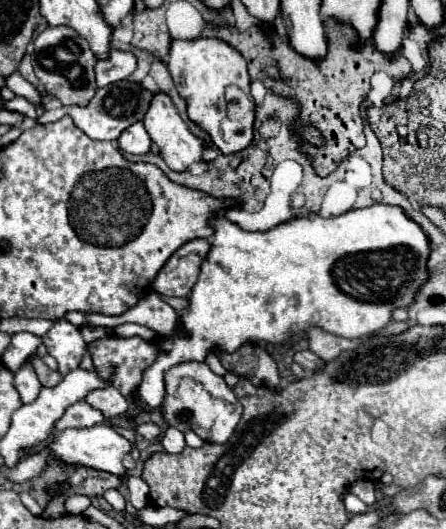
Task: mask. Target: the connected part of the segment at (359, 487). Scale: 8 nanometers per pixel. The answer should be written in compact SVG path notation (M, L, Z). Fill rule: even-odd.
M356 481L356 483L350 487L350 493L354 493L356 497L360 497L366 505L372 505L372 503L376 501L372 481Z

